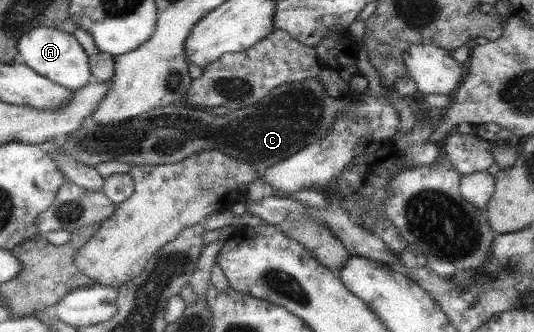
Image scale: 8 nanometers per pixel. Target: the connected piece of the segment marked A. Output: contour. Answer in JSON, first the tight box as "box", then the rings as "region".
{"box":[16,28,93,92],"region":[[[34,28],[32,32],[28,32],[26,36],[20,38],[16,47],[18,47],[20,61],[40,76],[52,80],[70,92],[83,88],[93,76],[90,70],[89,56],[73,33],[57,28]]]}

